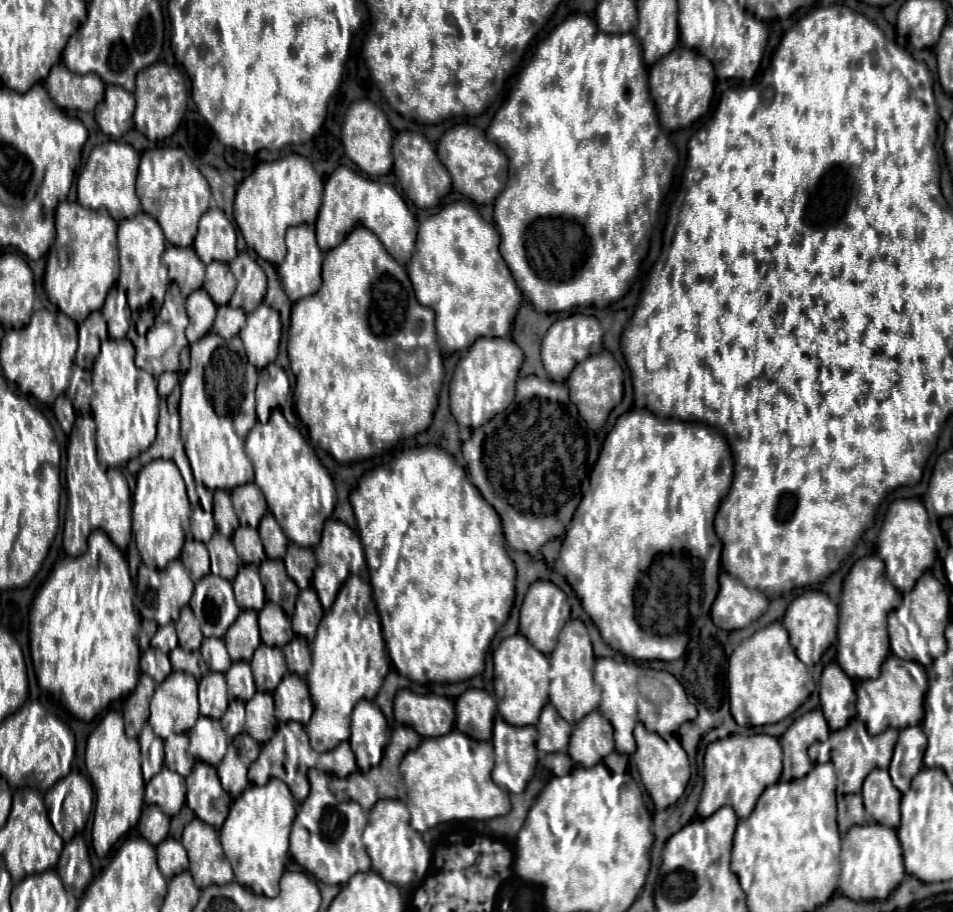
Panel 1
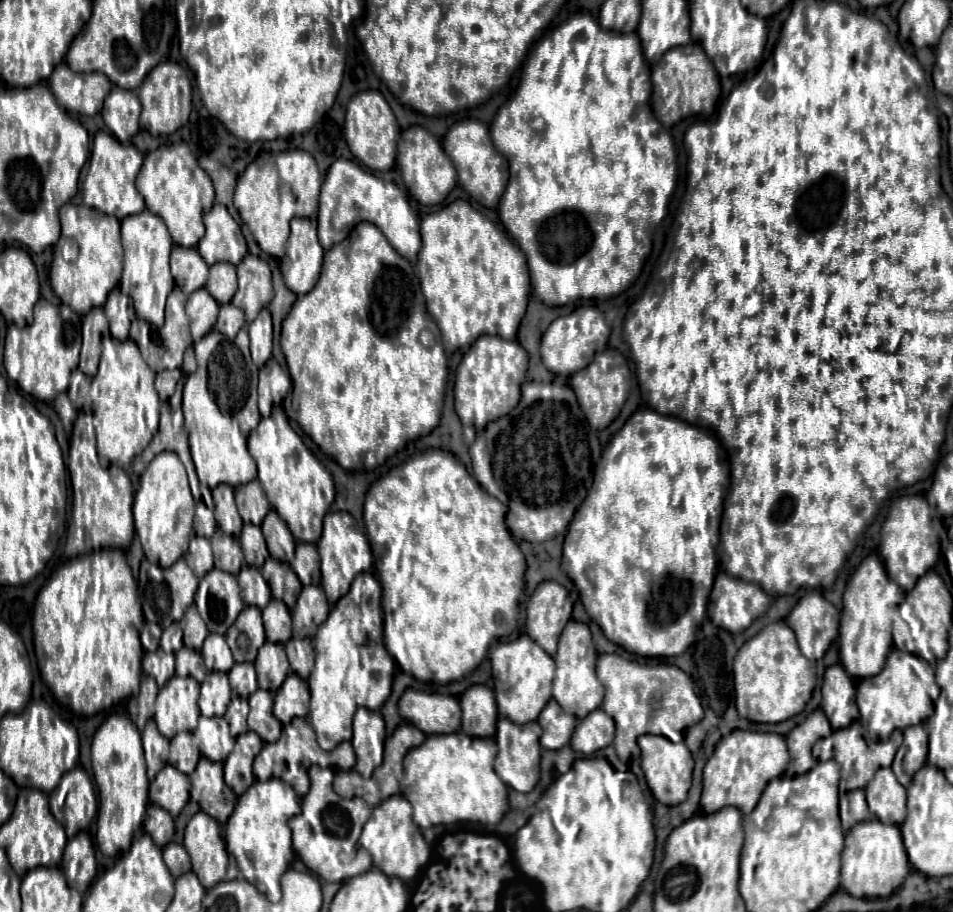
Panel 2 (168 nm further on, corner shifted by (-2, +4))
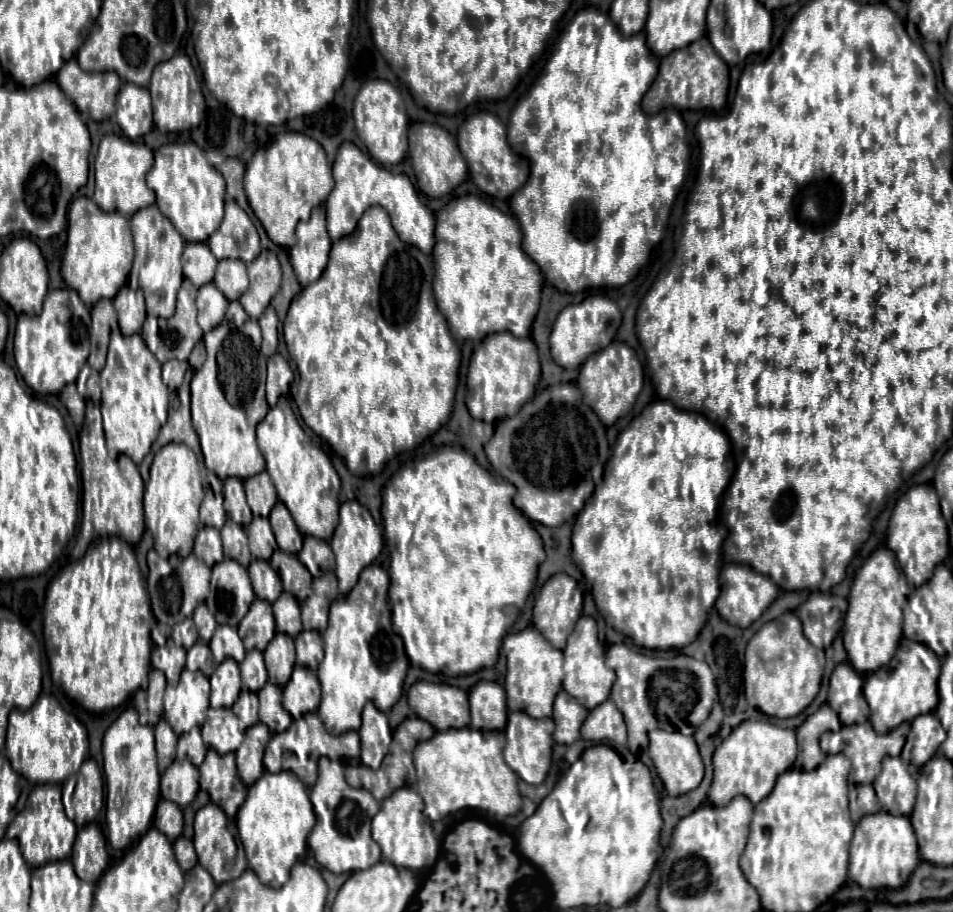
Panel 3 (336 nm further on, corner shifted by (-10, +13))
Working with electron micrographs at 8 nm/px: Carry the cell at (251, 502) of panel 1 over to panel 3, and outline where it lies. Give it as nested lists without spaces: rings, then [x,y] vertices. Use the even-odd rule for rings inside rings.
[[[260,472],[254,478],[246,478],[244,490],[246,490],[248,504],[252,508],[252,514],[268,518],[270,510],[276,504],[276,488],[274,488],[268,472]]]

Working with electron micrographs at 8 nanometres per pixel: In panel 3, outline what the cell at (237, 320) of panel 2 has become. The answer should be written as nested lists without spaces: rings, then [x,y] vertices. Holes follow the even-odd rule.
[[[230,302],[228,312],[226,312],[226,318],[228,318],[230,322],[234,322],[236,326],[242,326],[242,324],[248,320],[248,314],[242,310],[242,304],[240,304],[240,302]]]

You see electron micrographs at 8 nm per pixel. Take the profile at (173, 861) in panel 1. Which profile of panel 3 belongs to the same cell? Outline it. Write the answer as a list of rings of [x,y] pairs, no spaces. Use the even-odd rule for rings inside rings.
[[[184,836],[178,838],[178,840],[174,840],[174,854],[176,854],[176,860],[178,860],[178,864],[180,864],[180,868],[184,872],[188,872],[190,868],[194,868],[196,862],[198,862],[192,840],[188,840]]]

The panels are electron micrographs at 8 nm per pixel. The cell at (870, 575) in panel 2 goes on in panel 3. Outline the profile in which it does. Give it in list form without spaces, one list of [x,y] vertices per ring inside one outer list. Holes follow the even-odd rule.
[[[878,548],[854,578],[848,596],[848,608],[842,628],[848,662],[862,674],[874,672],[890,662],[898,640],[902,638],[902,606],[906,604],[908,584],[896,566],[894,554]]]

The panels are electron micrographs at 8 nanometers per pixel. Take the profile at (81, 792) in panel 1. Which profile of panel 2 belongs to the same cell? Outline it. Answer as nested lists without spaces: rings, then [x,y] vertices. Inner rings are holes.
[[[76,767],[64,775],[58,787],[50,793],[49,797],[50,810],[56,820],[64,827],[68,839],[72,839],[78,831],[86,829],[90,819],[97,814],[98,806],[93,783],[81,767]]]

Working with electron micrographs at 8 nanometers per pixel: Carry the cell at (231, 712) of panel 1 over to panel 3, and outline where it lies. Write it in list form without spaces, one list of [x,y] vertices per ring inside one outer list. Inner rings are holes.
[[[242,690],[238,702],[232,706],[232,712],[242,722],[242,730],[254,726],[258,722],[258,696],[256,696],[256,692]]]

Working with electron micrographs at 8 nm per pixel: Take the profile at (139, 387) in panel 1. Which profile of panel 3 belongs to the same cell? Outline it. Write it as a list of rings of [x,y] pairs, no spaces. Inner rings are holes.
[[[120,332],[112,334],[110,348],[108,348],[108,360],[104,370],[100,372],[100,388],[102,388],[102,416],[104,416],[104,432],[106,432],[106,444],[110,454],[116,450],[118,454],[130,456],[136,464],[142,462],[142,458],[150,452],[152,442],[156,440],[162,424],[168,417],[168,388],[160,378],[160,362],[146,350],[146,344],[140,334],[124,336]]]

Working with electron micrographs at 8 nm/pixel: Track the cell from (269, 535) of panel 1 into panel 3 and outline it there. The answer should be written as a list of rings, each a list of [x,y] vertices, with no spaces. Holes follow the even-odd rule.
[[[278,502],[272,512],[270,512],[270,524],[278,542],[278,548],[282,552],[288,554],[298,554],[302,548],[302,534],[296,528],[290,512],[286,510],[286,506],[282,506],[282,502]]]

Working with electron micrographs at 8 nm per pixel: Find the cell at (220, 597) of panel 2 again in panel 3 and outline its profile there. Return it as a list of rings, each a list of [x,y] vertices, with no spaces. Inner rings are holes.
[[[226,558],[212,568],[212,584],[206,606],[218,624],[236,628],[246,616],[254,598],[248,572],[236,560]]]

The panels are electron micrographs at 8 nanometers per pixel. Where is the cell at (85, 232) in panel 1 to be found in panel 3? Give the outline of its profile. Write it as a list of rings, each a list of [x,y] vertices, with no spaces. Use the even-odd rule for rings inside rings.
[[[76,198],[68,212],[68,242],[62,258],[62,278],[74,288],[86,306],[114,294],[126,284],[134,258],[130,220],[118,212],[106,214],[90,198]]]

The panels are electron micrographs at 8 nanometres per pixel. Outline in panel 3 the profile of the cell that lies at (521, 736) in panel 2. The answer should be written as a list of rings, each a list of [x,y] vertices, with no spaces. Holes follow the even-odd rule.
[[[510,712],[508,726],[504,730],[506,734],[506,748],[504,748],[504,762],[528,784],[542,784],[550,764],[552,764],[552,732],[554,722],[552,718],[530,718],[522,712]]]

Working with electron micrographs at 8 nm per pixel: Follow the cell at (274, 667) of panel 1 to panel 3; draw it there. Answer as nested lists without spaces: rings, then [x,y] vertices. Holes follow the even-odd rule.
[[[276,634],[264,650],[264,658],[268,668],[268,682],[280,688],[286,686],[296,660],[294,640],[288,634]]]

